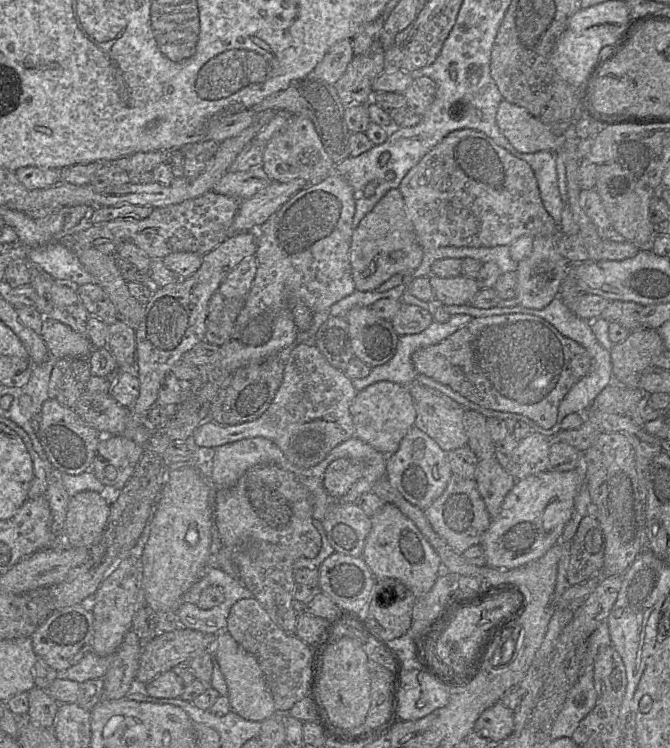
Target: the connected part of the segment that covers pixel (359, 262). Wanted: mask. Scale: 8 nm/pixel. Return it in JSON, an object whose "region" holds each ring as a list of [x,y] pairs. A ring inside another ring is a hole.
{"region":[[[399,187],[389,190],[353,230],[349,259],[355,289],[360,292],[376,291],[395,274],[413,276],[423,253]]]}

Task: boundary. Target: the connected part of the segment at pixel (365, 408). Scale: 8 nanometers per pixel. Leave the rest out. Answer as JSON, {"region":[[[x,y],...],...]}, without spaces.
{"region":[[[376,382],[358,391],[350,405],[354,424],[354,437],[388,456],[394,454],[407,432],[415,426],[416,410],[407,386],[388,382]]]}

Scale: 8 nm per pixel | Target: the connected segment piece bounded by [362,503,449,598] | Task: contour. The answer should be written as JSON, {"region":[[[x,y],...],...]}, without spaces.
{"region":[[[384,503],[370,520],[371,529],[365,539],[362,558],[375,579],[397,579],[419,598],[432,588],[438,576],[449,573],[443,569],[439,555],[425,536],[397,506]]]}

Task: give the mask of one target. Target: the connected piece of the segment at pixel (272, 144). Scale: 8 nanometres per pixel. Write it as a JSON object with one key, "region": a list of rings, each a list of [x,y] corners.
{"region":[[[291,115],[286,126],[266,144],[262,167],[272,181],[287,183],[304,179],[311,185],[326,179],[335,165],[323,148],[313,122],[305,116]]]}

